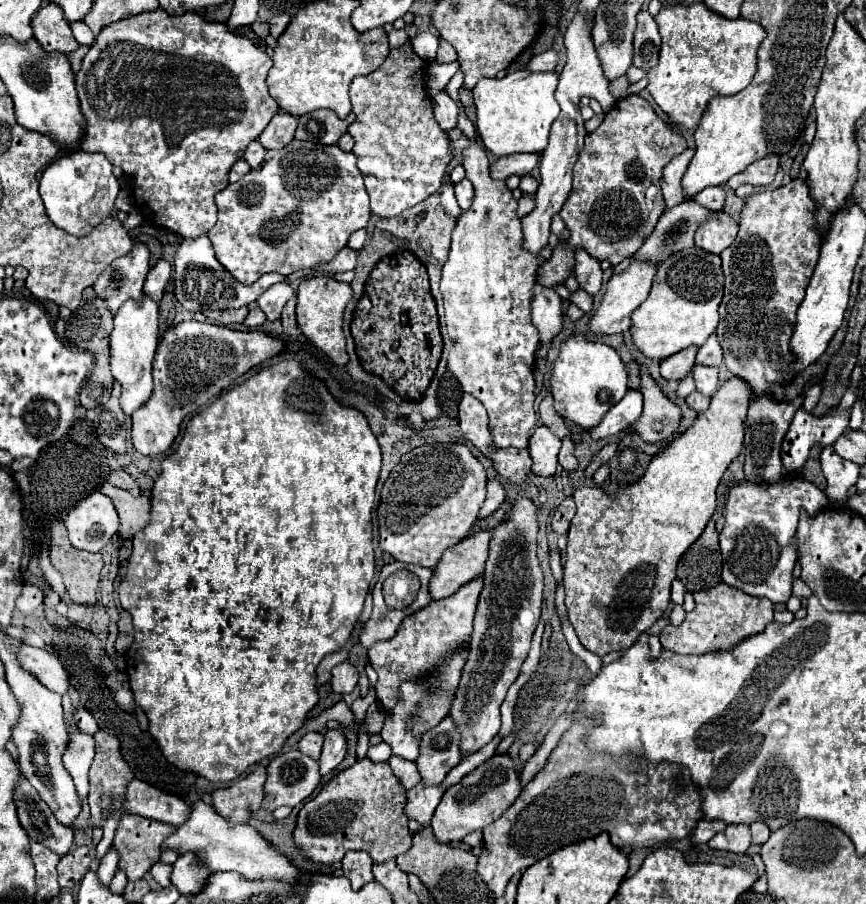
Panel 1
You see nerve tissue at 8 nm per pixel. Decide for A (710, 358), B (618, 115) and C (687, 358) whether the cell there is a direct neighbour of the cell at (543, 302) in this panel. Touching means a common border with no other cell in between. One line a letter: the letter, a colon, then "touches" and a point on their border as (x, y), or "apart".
A: apart
B: touches (546, 285)
C: apart

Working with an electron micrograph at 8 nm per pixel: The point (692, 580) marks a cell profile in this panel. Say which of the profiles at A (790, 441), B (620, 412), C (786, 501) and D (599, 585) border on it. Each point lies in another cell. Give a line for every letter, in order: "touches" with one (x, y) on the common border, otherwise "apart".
A: apart
B: apart
C: touches (721, 556)
D: touches (689, 547)

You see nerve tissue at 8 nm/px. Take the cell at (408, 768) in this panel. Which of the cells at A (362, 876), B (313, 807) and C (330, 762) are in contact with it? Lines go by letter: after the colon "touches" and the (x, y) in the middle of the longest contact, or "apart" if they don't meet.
A: apart
B: touches (396, 777)
C: apart

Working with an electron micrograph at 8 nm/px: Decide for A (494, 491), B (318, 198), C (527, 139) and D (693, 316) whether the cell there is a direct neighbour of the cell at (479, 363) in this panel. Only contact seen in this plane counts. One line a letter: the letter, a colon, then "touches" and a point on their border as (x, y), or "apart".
A: apart
B: apart
C: touches (483, 146)
D: apart

